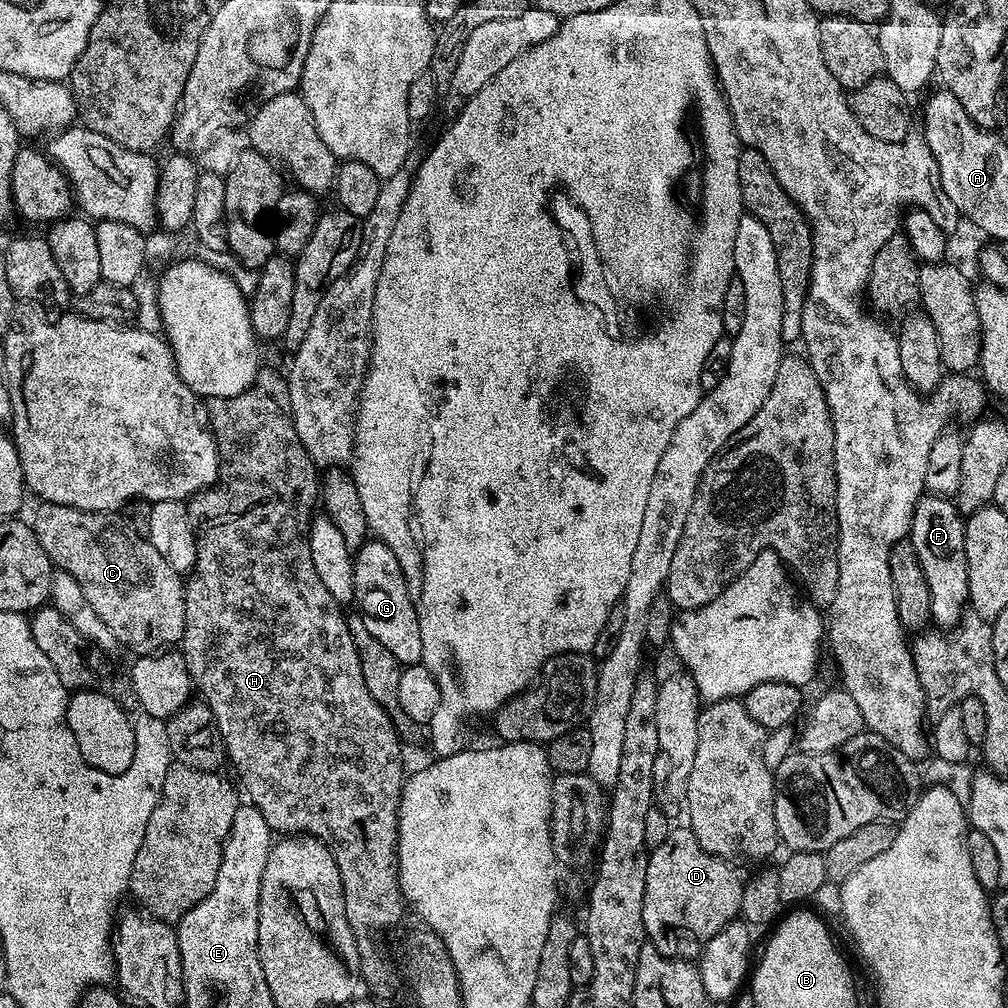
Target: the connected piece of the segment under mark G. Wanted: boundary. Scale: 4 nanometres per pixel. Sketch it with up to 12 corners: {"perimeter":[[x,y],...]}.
{"perimeter":[[394,550],[354,552],[362,621],[401,666],[422,661],[422,630]]}

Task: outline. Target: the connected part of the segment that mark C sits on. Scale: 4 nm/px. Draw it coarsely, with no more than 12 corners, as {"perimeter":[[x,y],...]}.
{"perimeter":[[37,503],[42,550],[117,645],[184,635],[181,573],[116,512]]}

